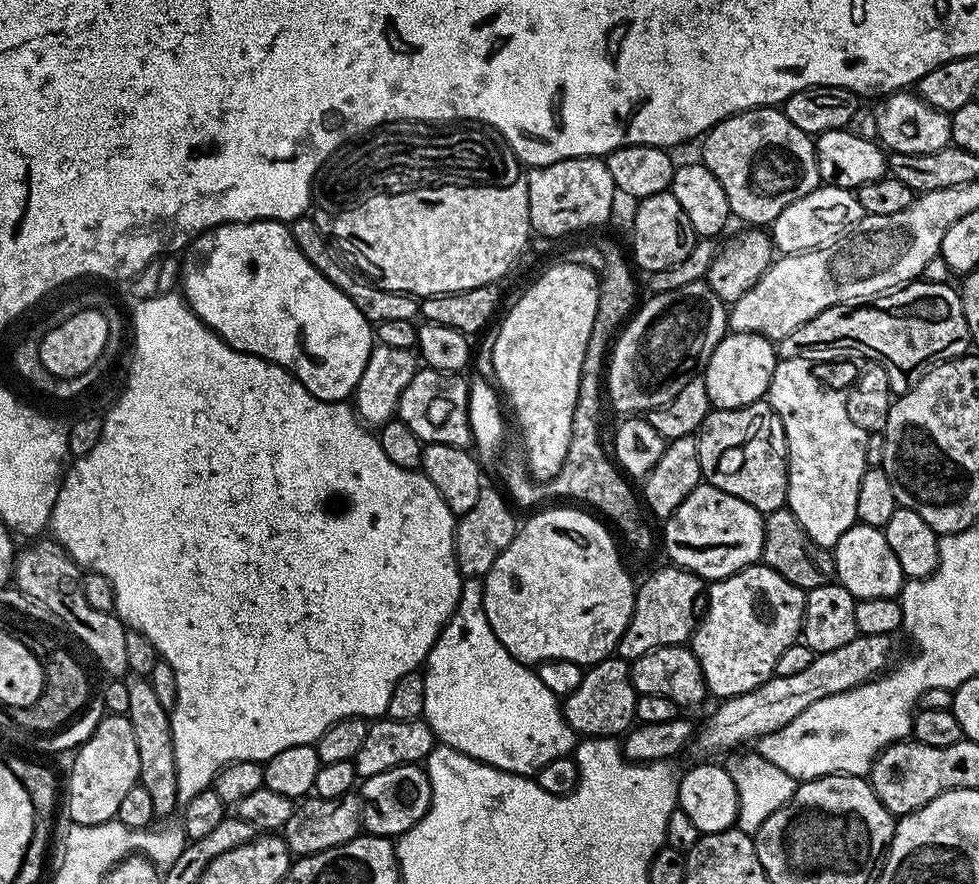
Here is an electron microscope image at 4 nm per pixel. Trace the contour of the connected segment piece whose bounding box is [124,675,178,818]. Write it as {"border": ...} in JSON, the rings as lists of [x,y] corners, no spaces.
{"border":[[[129,675],[124,680],[130,697],[130,710],[127,717],[134,730],[134,742],[138,746],[140,763],[139,784],[146,786],[150,798],[154,798],[154,810],[157,817],[163,818],[175,810],[178,805],[178,770],[174,766],[174,738],[172,737],[172,718],[170,710],[158,702],[154,695],[154,686],[143,676]]]}

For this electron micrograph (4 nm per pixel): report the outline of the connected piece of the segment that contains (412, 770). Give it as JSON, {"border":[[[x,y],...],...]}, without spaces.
{"border":[[[420,764],[394,766],[390,770],[382,770],[382,774],[363,777],[358,795],[363,831],[389,838],[399,838],[406,830],[413,828],[426,814],[432,801],[430,778]]]}

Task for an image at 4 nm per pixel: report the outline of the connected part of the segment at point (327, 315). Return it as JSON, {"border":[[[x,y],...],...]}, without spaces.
{"border":[[[247,220],[241,224],[220,224],[217,228],[212,228],[208,232],[203,232],[201,236],[197,236],[188,245],[183,256],[184,288],[182,287],[182,295],[184,299],[188,301],[188,306],[195,312],[196,317],[207,328],[211,328],[221,340],[225,340],[231,348],[237,348],[239,352],[248,352],[251,356],[260,356],[263,360],[269,360],[271,364],[282,366],[287,372],[291,372],[302,386],[306,386],[310,394],[314,394],[320,400],[344,402],[355,393],[358,382],[362,378],[362,370],[366,370],[366,362],[374,347],[373,325],[364,317],[362,310],[358,310],[358,306],[354,306],[354,302],[350,302],[350,298],[346,298],[346,294],[338,290],[338,286],[331,284],[321,272],[314,270],[314,266],[310,266],[306,254],[298,250],[292,237],[291,227],[287,223],[278,220]]]}

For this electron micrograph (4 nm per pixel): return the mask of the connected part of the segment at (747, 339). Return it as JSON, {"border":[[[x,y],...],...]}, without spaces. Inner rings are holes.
{"border":[[[729,331],[708,359],[702,373],[712,408],[741,408],[755,400],[765,399],[777,363],[778,348],[773,341],[756,332]]]}

